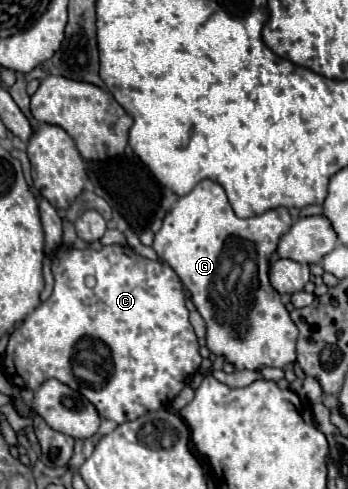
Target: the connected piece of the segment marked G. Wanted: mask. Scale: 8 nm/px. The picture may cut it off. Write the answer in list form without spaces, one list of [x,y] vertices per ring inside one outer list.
[[[213,180],[199,182],[185,196],[169,194],[167,198],[163,198],[161,206],[167,214],[163,218],[161,230],[155,234],[153,250],[177,272],[177,276],[189,290],[191,302],[205,320],[207,348],[215,356],[223,356],[225,362],[235,366],[235,370],[259,372],[261,368],[285,368],[289,364],[295,364],[297,326],[293,324],[287,308],[281,304],[281,298],[267,276],[273,252],[277,250],[281,236],[293,224],[289,212],[285,208],[275,208],[261,216],[237,218],[225,190]]]

